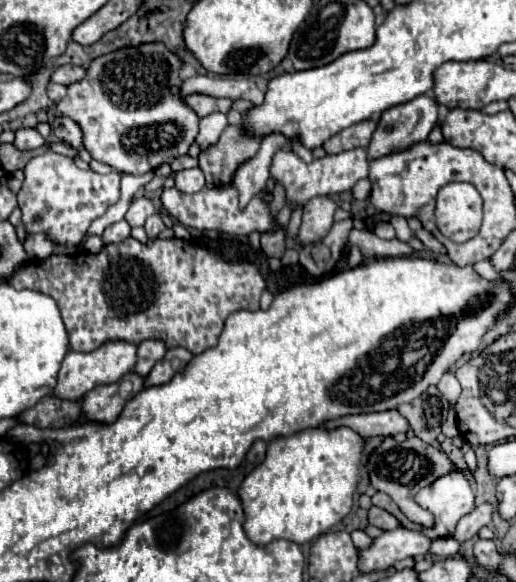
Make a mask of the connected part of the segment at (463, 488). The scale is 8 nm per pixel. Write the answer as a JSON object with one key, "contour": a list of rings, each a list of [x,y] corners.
{"contour":[[[449,472],[449,474],[441,476],[441,478],[437,478],[431,486],[421,488],[421,490],[417,492],[417,496],[415,496],[415,502],[417,502],[421,508],[429,510],[429,512],[435,516],[437,522],[435,522],[433,528],[423,528],[423,526],[417,526],[417,524],[409,522],[409,520],[403,516],[403,512],[397,508],[397,504],[395,504],[387,494],[377,492],[377,494],[373,496],[373,504],[379,506],[379,508],[383,508],[383,510],[387,510],[387,512],[391,512],[391,514],[401,522],[403,528],[421,532],[423,536],[435,540],[435,538],[449,538],[451,532],[455,532],[455,524],[457,524],[465,514],[469,514],[469,512],[475,508],[475,492],[473,492],[471,484],[465,480],[465,476],[463,476],[461,472]]]}

